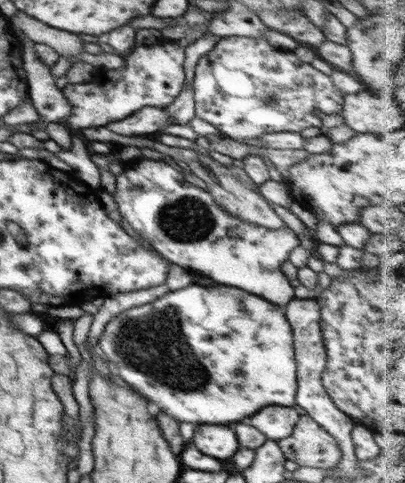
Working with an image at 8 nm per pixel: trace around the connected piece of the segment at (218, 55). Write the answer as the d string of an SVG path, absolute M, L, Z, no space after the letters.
M231 36L219 41L213 50L203 55L195 68L192 82L195 93L195 116L215 126L220 134L247 142L271 132L298 132L309 126L321 128L323 114L342 114L345 92L333 84L332 78L301 60L291 51L274 48L265 39Z

